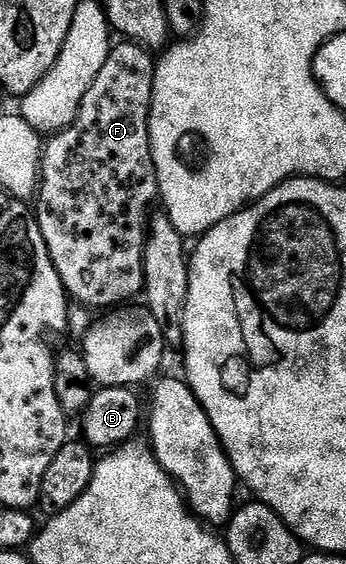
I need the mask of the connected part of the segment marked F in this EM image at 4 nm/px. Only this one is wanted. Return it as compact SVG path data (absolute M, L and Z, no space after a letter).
M132 42L110 47L103 70L83 94L77 117L61 132L54 132L41 149L41 171L35 193L37 225L47 242L55 270L74 305L86 310L112 310L128 305L144 289L144 246L149 234L153 203L159 200L153 142L149 134L149 111L153 105L155 56Z

